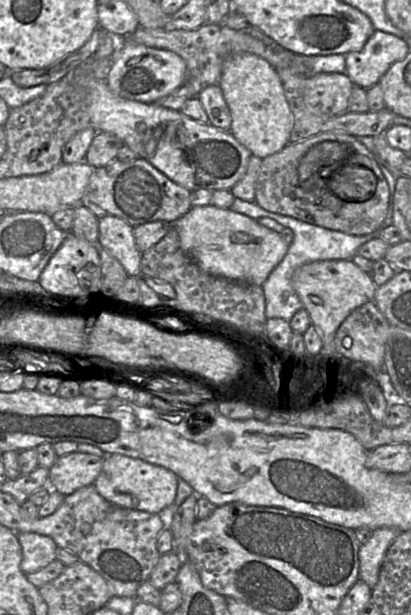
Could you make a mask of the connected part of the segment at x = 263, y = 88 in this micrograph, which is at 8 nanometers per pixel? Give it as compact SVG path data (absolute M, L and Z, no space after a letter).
M242 53L229 56L218 83L231 113L229 131L253 156L266 158L290 143L293 115L275 68L262 57Z

